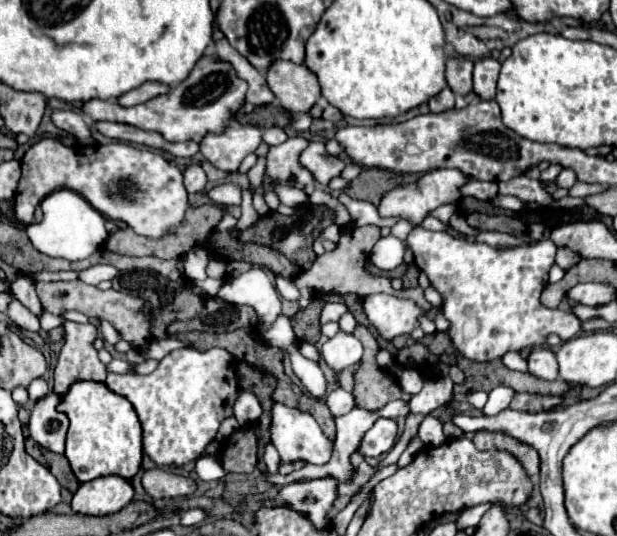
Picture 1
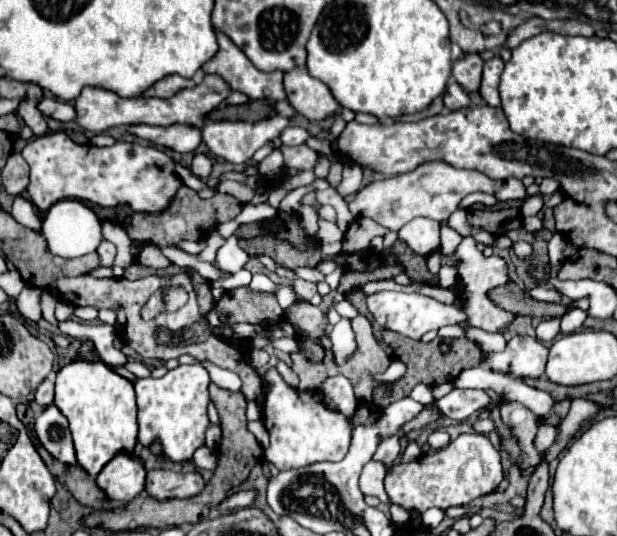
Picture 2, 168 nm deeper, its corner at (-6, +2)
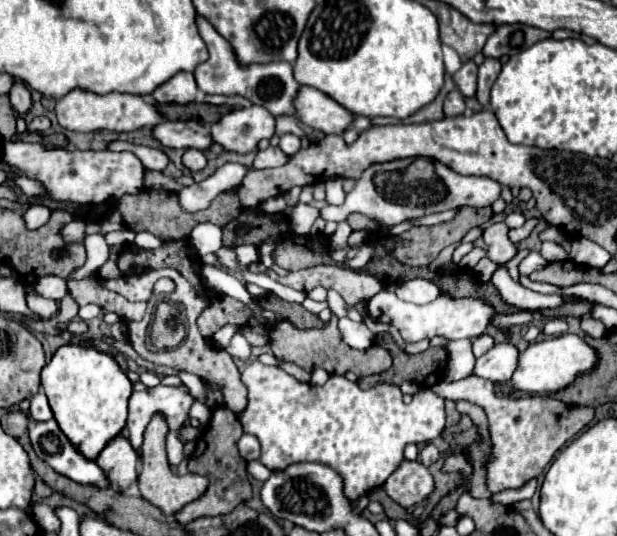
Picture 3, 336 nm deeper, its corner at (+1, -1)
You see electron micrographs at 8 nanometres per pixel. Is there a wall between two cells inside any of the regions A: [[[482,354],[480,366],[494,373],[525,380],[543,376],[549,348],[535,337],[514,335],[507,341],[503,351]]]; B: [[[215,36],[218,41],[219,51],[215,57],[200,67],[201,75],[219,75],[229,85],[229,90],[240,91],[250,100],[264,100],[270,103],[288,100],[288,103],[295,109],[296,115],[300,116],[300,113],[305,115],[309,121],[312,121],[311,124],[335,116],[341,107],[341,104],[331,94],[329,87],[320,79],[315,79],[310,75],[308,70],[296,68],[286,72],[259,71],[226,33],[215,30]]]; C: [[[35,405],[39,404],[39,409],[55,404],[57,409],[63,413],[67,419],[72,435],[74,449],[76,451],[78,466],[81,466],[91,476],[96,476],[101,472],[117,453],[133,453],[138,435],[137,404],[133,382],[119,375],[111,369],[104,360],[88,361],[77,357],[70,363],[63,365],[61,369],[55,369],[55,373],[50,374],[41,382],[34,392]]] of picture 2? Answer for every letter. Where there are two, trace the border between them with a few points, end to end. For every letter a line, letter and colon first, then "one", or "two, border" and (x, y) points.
A: one
B: two, border (284, 72), (283, 88), (288, 99)
C: two, border (55, 373), (53, 378), (54, 403)

